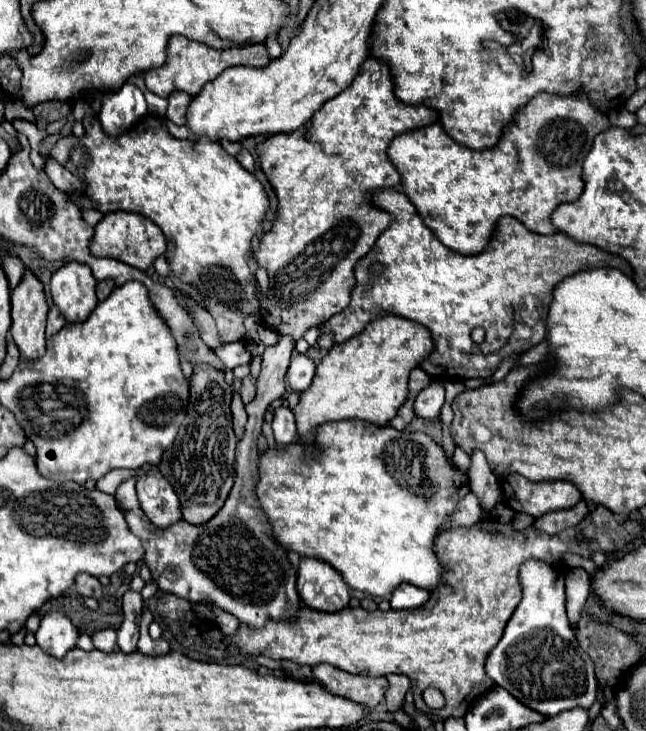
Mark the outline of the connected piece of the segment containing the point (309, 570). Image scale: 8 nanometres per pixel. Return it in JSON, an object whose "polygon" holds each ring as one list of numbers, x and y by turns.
{"polygon":[[301,558,297,590,305,606,321,612,337,612,349,604,349,586,329,564,315,558]]}

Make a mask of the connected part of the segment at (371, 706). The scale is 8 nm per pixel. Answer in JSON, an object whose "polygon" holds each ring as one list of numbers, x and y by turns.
{"polygon":[[329,664,313,666,313,674,323,682,323,686,331,694,353,700,365,706,367,710,375,710,377,704,385,698,385,692,389,688,387,678,355,676,349,672,341,672,339,668,329,666]]}

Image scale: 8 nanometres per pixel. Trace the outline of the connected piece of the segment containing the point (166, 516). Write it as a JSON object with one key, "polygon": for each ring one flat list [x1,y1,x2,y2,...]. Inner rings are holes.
{"polygon":[[155,468,139,476,137,498,139,506,143,502,143,512,153,526,165,530,181,520,181,506,175,490]]}

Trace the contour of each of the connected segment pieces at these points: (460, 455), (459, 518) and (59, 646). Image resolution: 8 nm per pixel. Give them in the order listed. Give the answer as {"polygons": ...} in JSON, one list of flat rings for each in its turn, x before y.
{"polygons":[[[456,445,452,460,459,469,467,474,467,471,470,467,470,457]],[[467,494,459,504,457,504,457,508,455,508,455,512,451,514,451,522,447,522,445,526,449,528,469,528,469,526,473,526,475,522,481,522,485,518,485,514,483,514,483,510,481,510,481,506,479,506,479,502,477,502,477,498,475,498,475,494]],[[49,612,41,618,37,630,37,646,51,654,53,658,63,658,71,648,75,648,79,630,61,612]]]}

